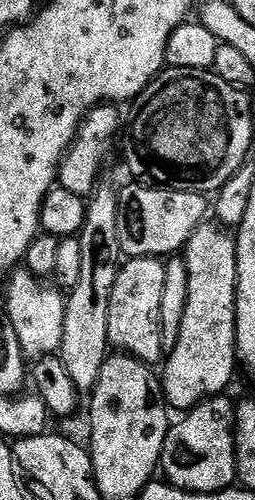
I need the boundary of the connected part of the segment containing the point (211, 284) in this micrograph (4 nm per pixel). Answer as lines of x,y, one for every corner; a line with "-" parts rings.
206,223
191,235
183,256
187,263
187,311
183,311
179,339
163,361
163,392
174,410
188,411
206,398
224,394
233,381
233,372
239,369
237,238
220,224

